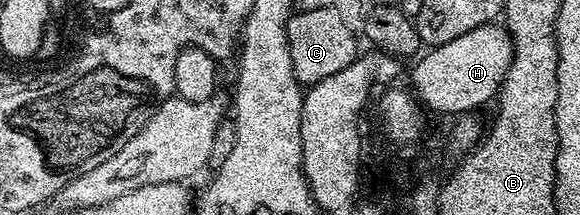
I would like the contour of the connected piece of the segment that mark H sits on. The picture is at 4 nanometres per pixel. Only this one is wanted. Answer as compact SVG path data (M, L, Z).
M488 24L464 32L457 40L449 40L449 44L432 46L426 53L414 63L410 89L428 111L462 116L478 111L478 106L498 95L513 60L513 44L506 25Z

